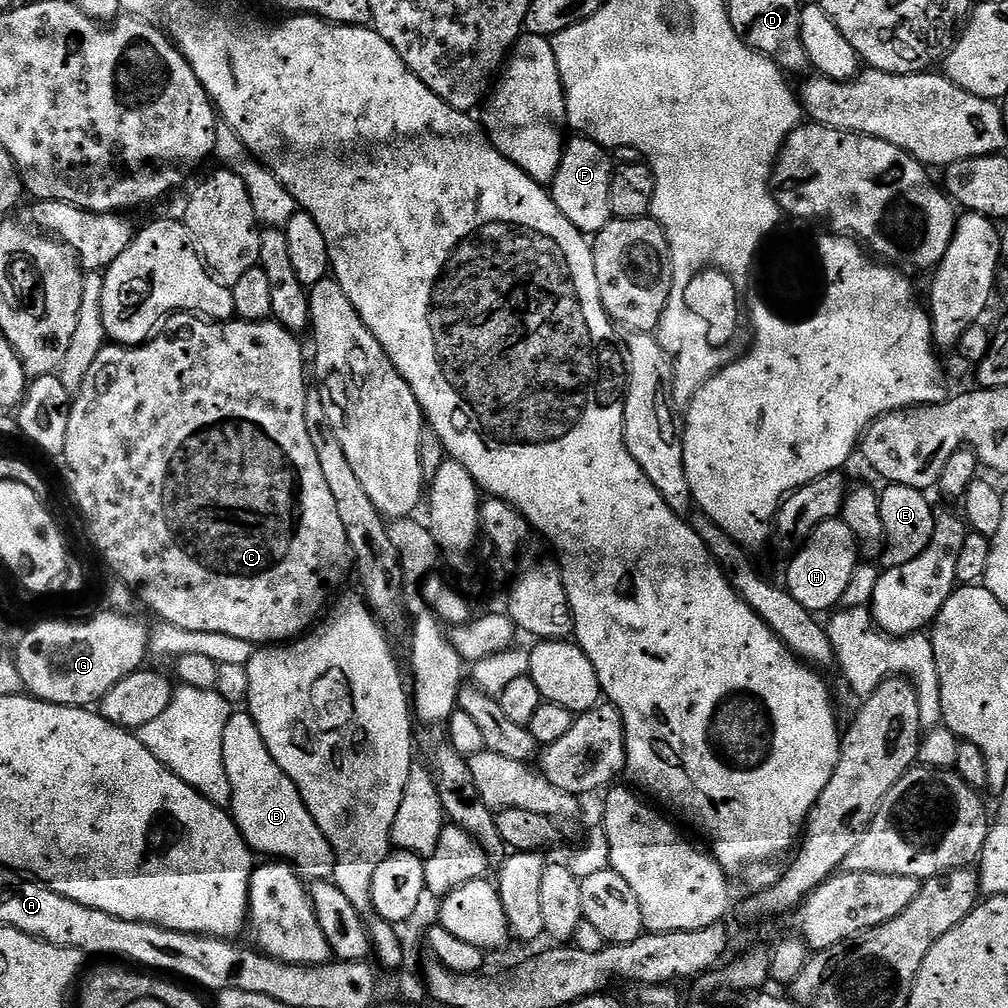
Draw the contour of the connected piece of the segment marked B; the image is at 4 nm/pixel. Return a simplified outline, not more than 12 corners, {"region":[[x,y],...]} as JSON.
{"region":[[248,711],[226,722],[232,818],[313,881],[336,859]]}

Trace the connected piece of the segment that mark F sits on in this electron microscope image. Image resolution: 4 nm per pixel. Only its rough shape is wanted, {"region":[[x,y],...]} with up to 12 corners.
{"region":[[583,134],[565,143],[550,191],[579,232],[614,219],[613,161]]}

